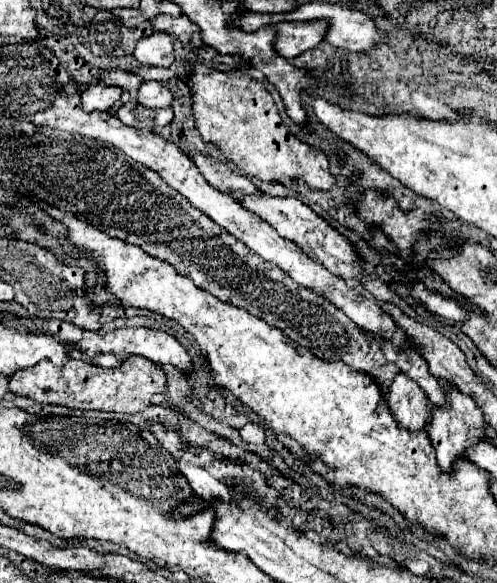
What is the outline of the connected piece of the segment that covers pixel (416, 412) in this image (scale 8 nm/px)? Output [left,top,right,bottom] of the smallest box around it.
[384,374,430,432]

